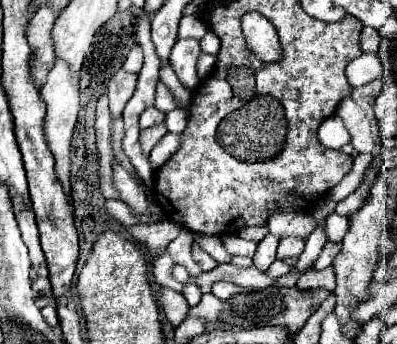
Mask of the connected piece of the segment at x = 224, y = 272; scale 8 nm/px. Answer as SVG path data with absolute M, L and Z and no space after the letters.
M236 265L216 267L216 269L200 275L198 279L190 279L190 281L196 283L202 291L210 291L214 281L218 281L218 279L226 279L234 285L248 287L248 289L264 289L264 287L270 287L276 283L276 279L268 277L264 271L256 269L254 265L250 265L250 267L236 267Z

